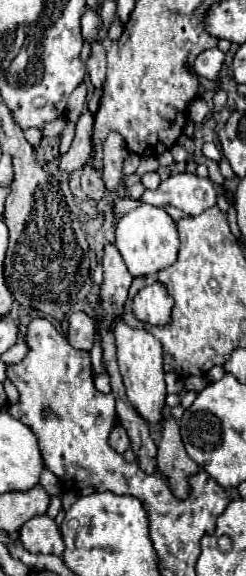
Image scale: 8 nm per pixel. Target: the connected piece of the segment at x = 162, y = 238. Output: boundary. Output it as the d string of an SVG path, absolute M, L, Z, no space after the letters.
M141 204L139 208L131 210L123 218L119 218L115 244L133 276L155 274L161 268L167 268L177 260L179 236L177 236L175 220L163 208L157 208L151 204Z

